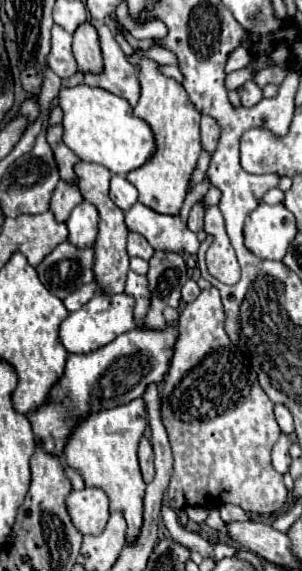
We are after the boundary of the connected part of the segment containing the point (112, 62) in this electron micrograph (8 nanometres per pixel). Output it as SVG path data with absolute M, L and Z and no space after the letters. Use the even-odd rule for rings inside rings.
M101 26L99 40L101 40L105 66L103 66L101 74L87 74L85 84L99 86L115 96L125 98L131 106L135 106L139 100L139 80L137 80L135 66L127 62L125 54L121 52L119 44L115 42L115 38L107 26Z

